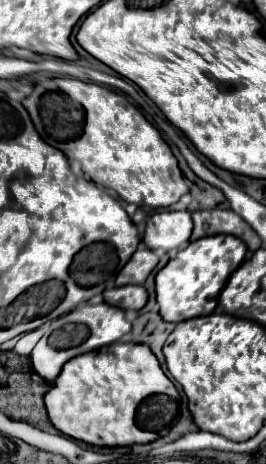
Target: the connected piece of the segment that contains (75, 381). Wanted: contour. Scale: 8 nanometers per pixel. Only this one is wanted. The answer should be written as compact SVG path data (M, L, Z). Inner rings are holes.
M117 342L69 360L53 382L53 388L45 394L45 408L51 424L73 440L91 446L133 446L155 442L165 434L165 428L169 428L171 420L177 416L177 410L173 412L173 402L177 400L179 392L175 384L165 376L149 346Z

